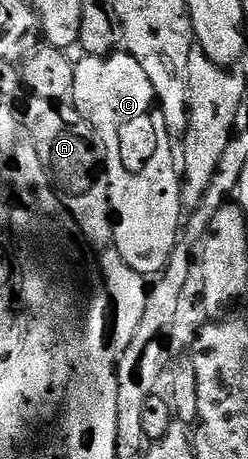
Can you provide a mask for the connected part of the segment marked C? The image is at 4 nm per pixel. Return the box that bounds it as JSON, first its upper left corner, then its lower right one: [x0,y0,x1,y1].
[72,50,184,278]

